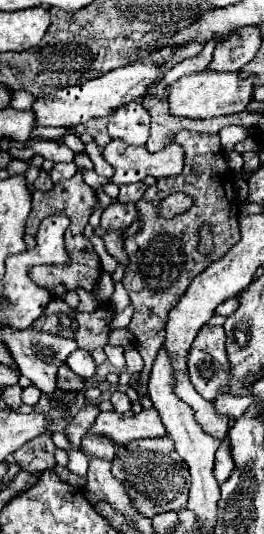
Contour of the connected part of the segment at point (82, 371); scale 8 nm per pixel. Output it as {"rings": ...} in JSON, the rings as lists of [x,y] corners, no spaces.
{"rings":[[[74,350],[74,352],[68,356],[66,364],[68,364],[68,368],[70,368],[74,374],[78,374],[78,376],[82,376],[82,378],[90,378],[90,376],[94,376],[94,372],[96,372],[96,364],[94,364],[92,356],[90,356],[88,352],[84,352],[84,350]]]}

